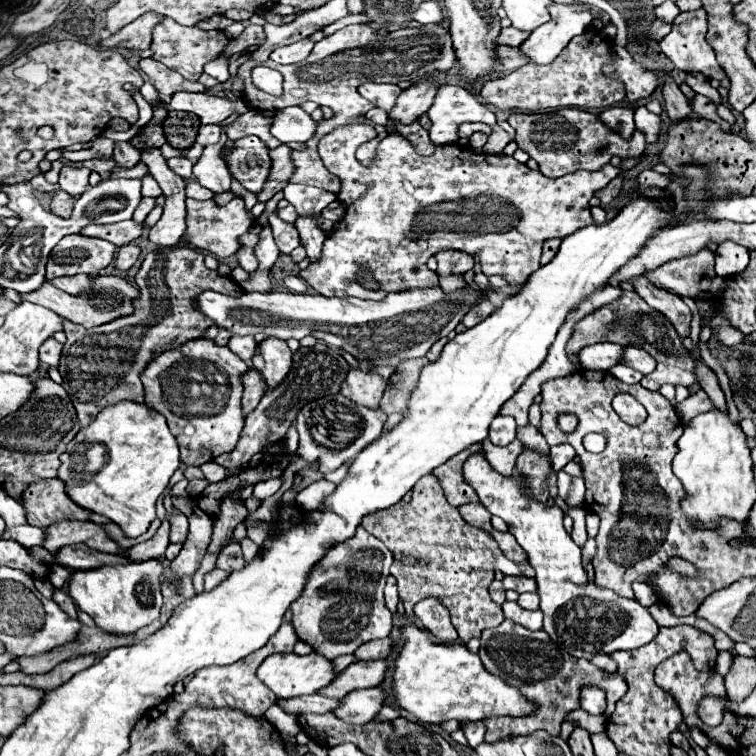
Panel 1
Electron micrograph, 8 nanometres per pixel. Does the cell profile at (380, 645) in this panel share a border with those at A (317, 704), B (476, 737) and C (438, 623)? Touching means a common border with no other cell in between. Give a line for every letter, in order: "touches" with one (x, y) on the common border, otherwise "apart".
A: apart
B: apart
C: apart

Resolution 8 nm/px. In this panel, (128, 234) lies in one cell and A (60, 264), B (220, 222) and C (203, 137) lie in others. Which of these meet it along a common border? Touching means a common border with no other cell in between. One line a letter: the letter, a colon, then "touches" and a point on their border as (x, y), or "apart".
A: touches (100, 238)
B: apart
C: apart

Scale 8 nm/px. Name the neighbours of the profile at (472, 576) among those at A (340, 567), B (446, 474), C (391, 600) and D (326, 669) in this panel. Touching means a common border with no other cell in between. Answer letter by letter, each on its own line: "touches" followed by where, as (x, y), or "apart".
A: touches (383, 543)
B: touches (443, 492)
C: touches (396, 584)
D: apart

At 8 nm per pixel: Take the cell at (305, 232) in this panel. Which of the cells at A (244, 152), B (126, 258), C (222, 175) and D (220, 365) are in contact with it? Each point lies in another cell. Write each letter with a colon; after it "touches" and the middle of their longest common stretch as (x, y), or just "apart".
A: apart
B: apart
C: apart
D: apart

